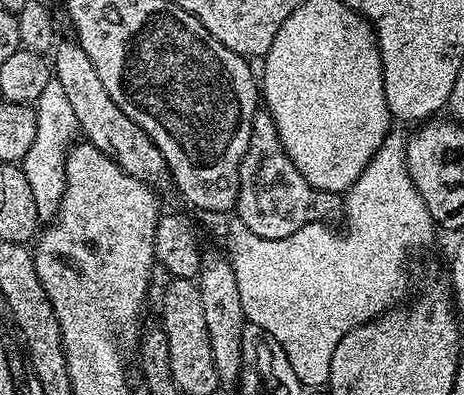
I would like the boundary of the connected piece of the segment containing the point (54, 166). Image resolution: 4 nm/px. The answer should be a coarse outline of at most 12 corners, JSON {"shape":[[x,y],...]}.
{"shape":[[50,78],[35,104],[23,170],[38,216],[56,216],[65,191],[65,127],[73,110]]}

